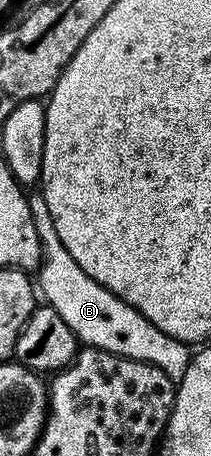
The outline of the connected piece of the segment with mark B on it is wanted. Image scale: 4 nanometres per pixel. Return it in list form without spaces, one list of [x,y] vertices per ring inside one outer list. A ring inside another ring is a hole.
[[[36,191],[28,197],[30,215],[36,224],[38,239],[40,240],[40,268],[38,270],[38,289],[43,300],[58,315],[62,315],[66,327],[74,331],[77,342],[90,349],[110,351],[119,357],[134,359],[142,363],[150,363],[158,367],[158,371],[166,371],[166,375],[174,383],[179,383],[182,375],[186,375],[186,367],[190,367],[192,353],[189,346],[183,345],[178,339],[170,339],[166,331],[158,331],[146,315],[142,315],[130,303],[118,299],[102,283],[90,279],[78,263],[74,263],[70,251],[62,247],[62,239],[58,239],[58,231],[54,231],[54,219],[50,216],[50,207],[46,207],[43,192]]]

